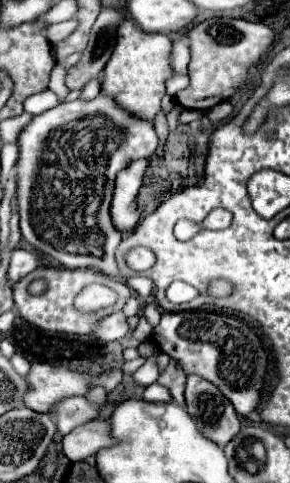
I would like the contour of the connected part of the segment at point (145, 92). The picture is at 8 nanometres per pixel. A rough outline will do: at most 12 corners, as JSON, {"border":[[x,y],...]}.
{"border":[[117,28],[101,94],[153,124],[173,74],[171,40]]}

